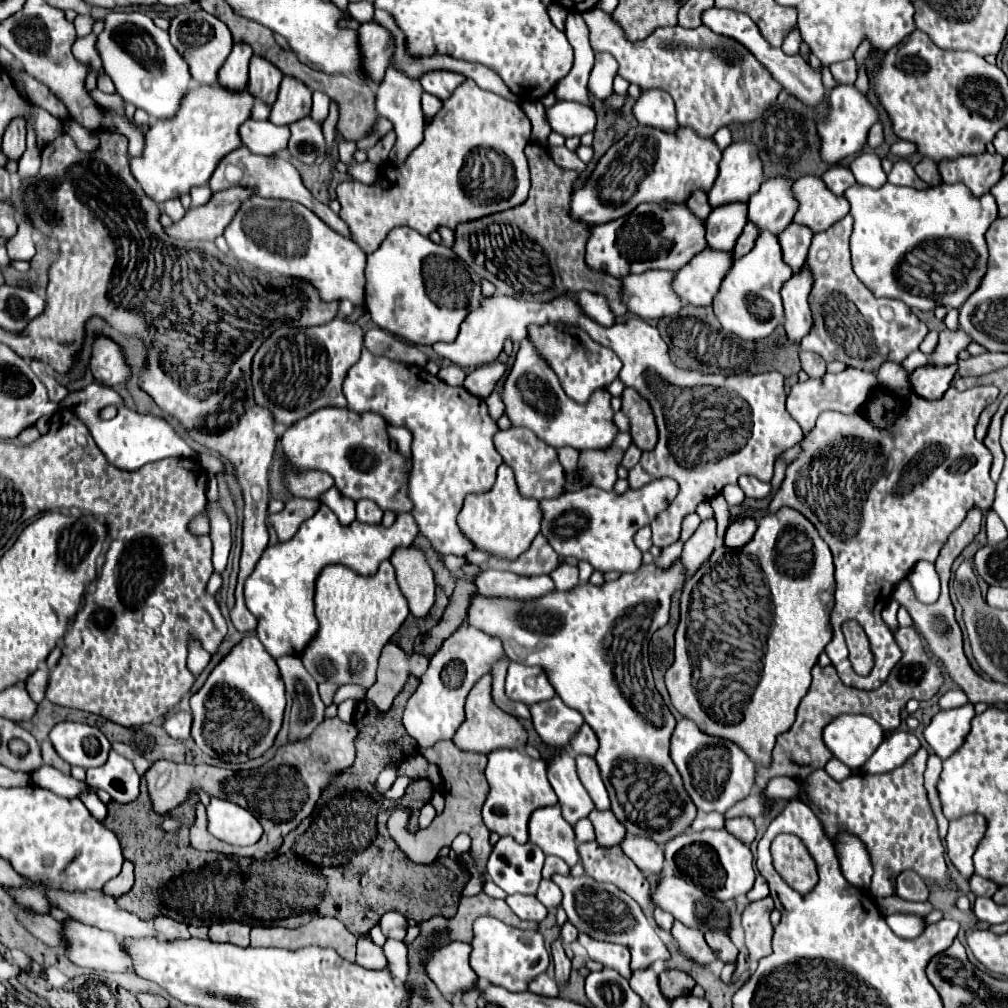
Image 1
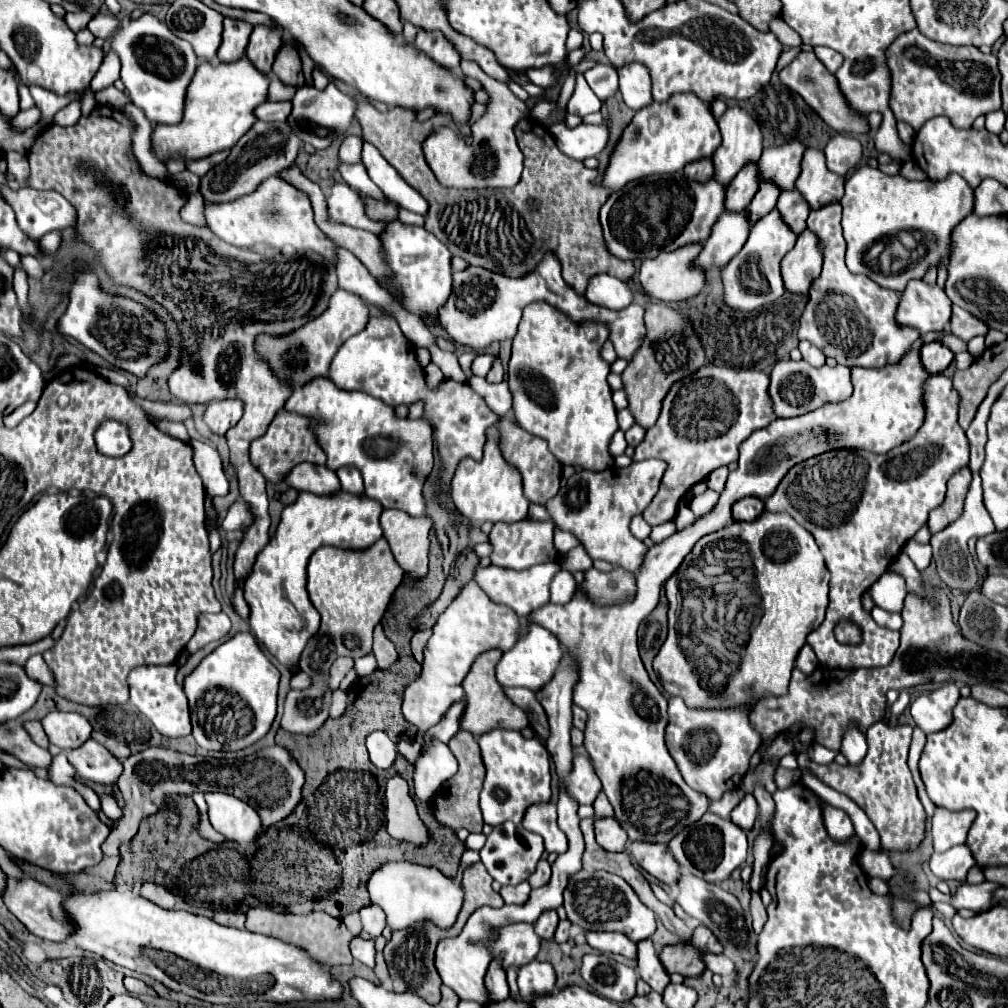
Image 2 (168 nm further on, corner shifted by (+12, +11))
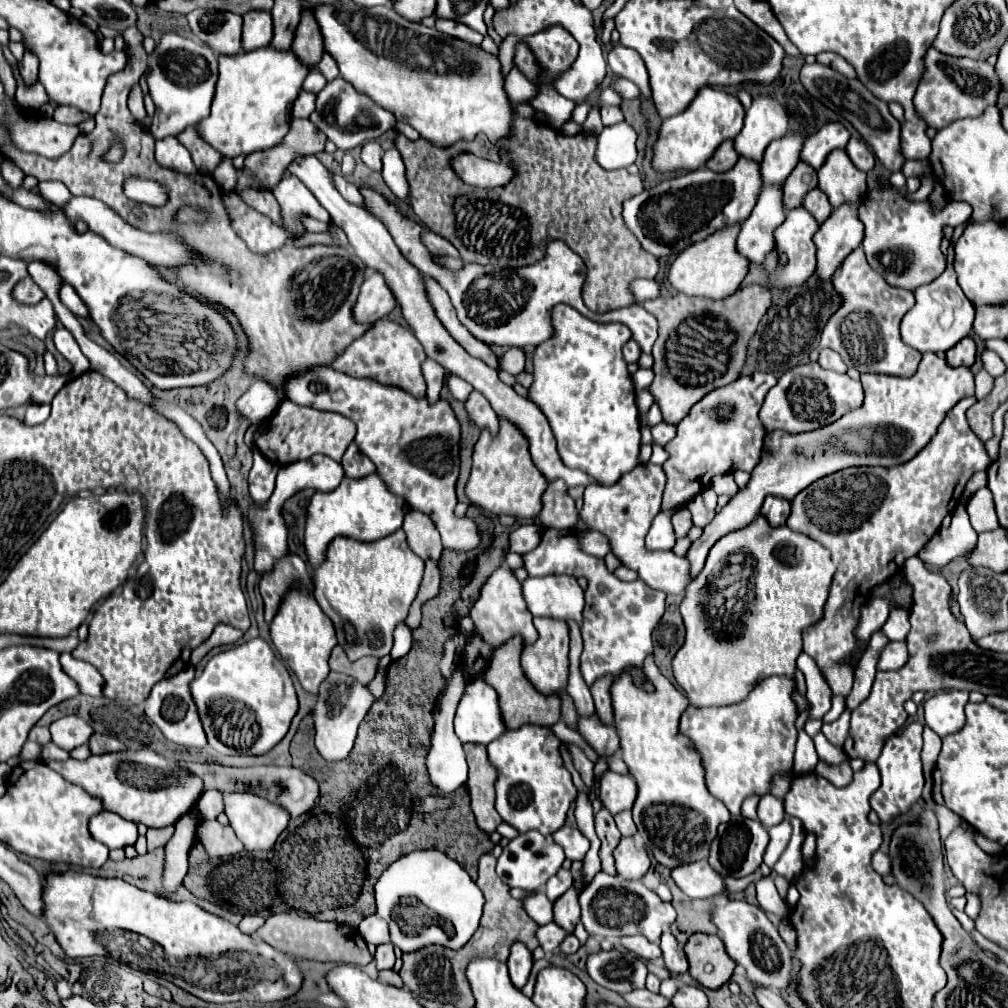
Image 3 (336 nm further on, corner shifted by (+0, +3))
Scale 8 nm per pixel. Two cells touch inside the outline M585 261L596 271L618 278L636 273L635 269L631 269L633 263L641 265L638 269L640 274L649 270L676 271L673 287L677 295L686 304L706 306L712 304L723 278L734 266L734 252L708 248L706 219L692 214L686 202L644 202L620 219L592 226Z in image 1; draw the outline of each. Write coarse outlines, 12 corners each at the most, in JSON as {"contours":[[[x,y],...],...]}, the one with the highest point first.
{"contours":[[[686,202],[592,226],[585,261],[618,278],[679,271],[708,248]],[[707,248],[676,271],[686,304],[711,305],[734,252]]]}

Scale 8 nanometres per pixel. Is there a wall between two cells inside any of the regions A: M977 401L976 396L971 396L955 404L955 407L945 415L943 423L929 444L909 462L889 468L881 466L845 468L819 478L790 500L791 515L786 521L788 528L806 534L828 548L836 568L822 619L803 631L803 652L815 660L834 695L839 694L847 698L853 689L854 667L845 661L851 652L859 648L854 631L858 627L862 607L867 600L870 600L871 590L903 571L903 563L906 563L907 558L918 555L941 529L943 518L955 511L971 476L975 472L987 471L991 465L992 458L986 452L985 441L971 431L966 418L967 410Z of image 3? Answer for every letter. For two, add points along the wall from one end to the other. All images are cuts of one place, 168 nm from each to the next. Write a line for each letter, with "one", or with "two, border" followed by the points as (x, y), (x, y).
A: one

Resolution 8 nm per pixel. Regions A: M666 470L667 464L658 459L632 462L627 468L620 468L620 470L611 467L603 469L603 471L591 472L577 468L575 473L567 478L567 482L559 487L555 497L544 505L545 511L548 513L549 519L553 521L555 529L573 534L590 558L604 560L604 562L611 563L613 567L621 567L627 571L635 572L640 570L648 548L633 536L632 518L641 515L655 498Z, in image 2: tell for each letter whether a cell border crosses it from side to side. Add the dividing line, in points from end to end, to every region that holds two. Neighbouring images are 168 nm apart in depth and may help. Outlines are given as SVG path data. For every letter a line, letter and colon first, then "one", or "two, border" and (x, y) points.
A: one

